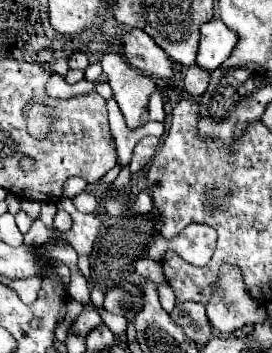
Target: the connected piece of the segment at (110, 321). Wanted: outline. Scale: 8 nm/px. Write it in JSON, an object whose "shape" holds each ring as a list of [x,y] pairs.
{"shape":[[[100,312],[100,316],[102,316],[102,320],[104,320],[104,324],[116,334],[116,336],[124,336],[126,334],[126,328],[128,328],[128,324],[126,324],[126,318],[124,316],[116,316],[116,314],[110,314],[110,312]]]}

